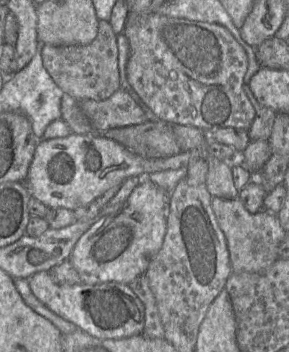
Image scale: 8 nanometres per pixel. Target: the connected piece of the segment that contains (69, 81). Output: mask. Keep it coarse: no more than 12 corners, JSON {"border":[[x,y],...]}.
{"border":[[99,20],[87,45],[43,44],[43,66],[78,101],[120,88],[118,42]]}

